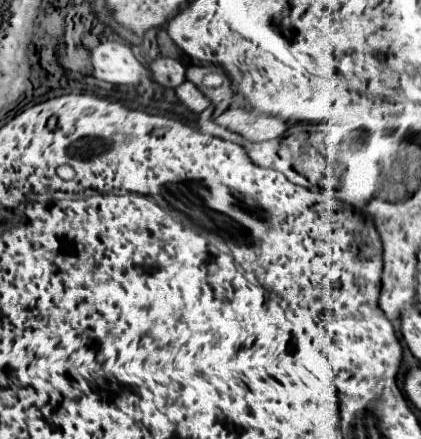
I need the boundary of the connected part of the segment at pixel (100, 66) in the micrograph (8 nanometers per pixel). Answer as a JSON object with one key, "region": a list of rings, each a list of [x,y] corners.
{"region":[[[104,42],[92,50],[94,74],[112,84],[140,84],[146,68],[134,56],[132,48],[124,42]]]}

